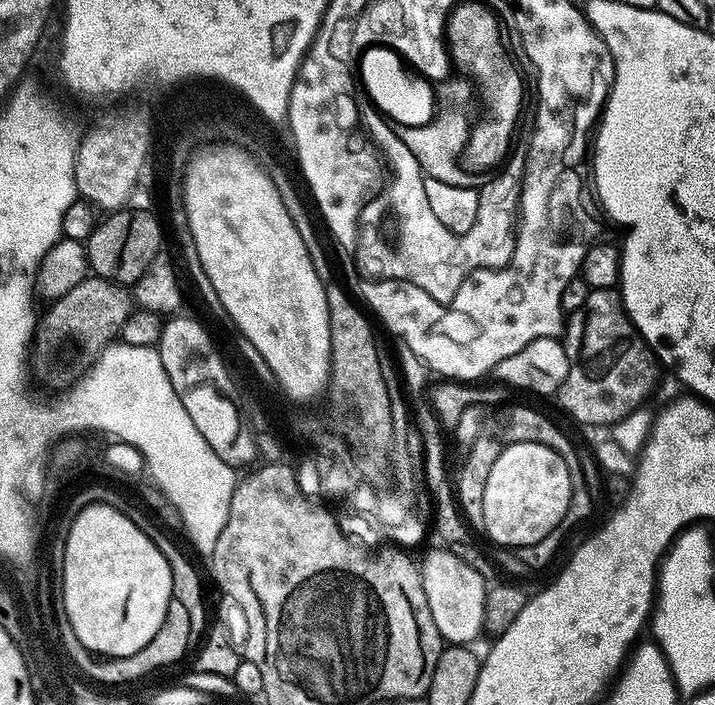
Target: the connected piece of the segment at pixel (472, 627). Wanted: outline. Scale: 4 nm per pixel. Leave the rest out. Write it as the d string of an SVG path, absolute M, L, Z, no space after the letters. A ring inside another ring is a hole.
M437 546L424 556L420 577L424 580L426 602L430 602L430 614L434 614L434 626L438 626L441 637L452 646L468 646L485 631L489 581L474 566L455 557L447 547Z

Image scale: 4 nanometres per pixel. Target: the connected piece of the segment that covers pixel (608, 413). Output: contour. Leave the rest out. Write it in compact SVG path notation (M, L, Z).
M616 288L589 291L586 306L567 317L562 343L568 355L568 373L558 401L580 424L616 424L641 407L656 388L658 361L632 325Z

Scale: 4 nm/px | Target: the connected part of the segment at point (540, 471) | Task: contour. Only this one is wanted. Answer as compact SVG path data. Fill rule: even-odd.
M534 442L509 444L501 447L500 456L490 468L490 476L486 481L486 492L482 496L482 512L479 519L484 521L484 532L496 544L515 550L531 543L542 542L546 534L557 531L563 525L566 506L570 506L572 497L570 470L566 470L566 462L558 458L554 450Z

